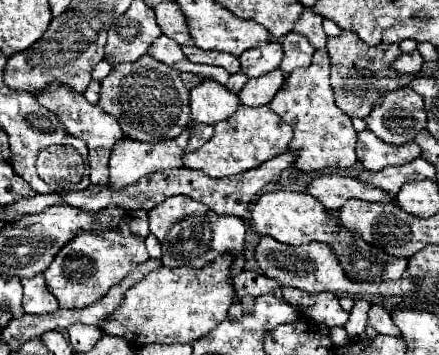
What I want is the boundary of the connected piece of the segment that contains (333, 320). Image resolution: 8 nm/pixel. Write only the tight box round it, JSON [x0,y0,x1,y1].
[283,287,347,327]

